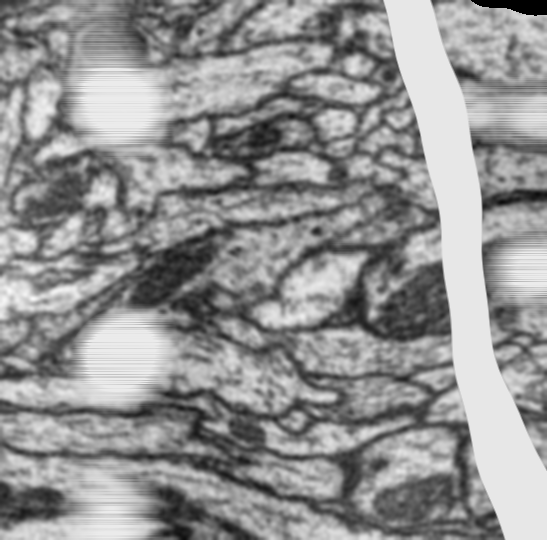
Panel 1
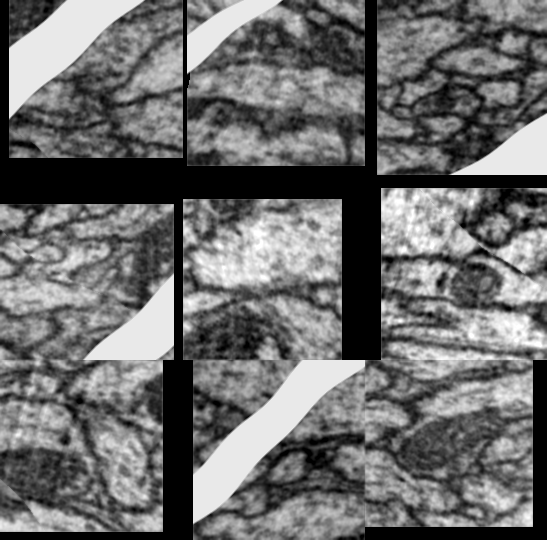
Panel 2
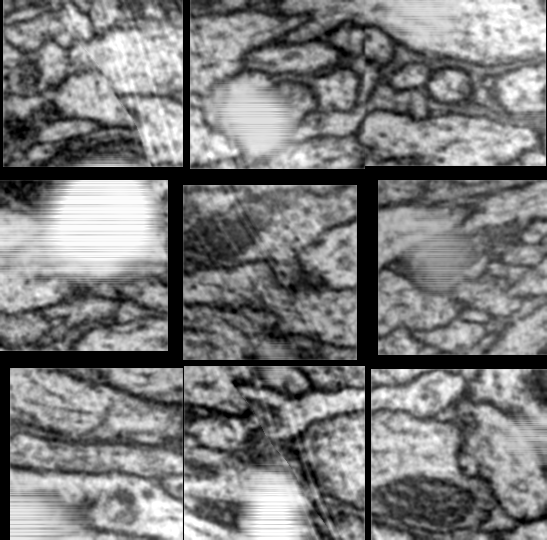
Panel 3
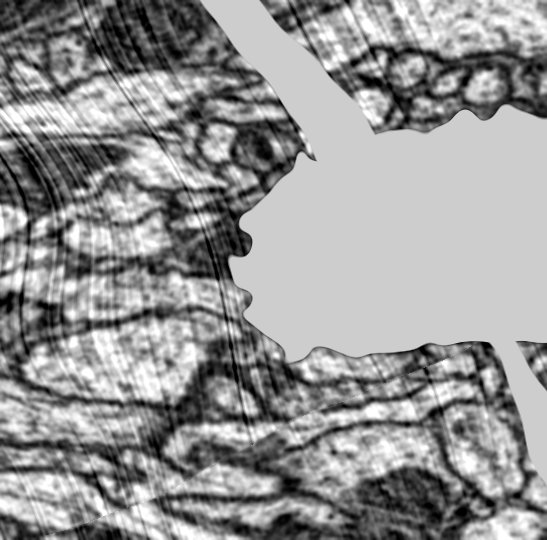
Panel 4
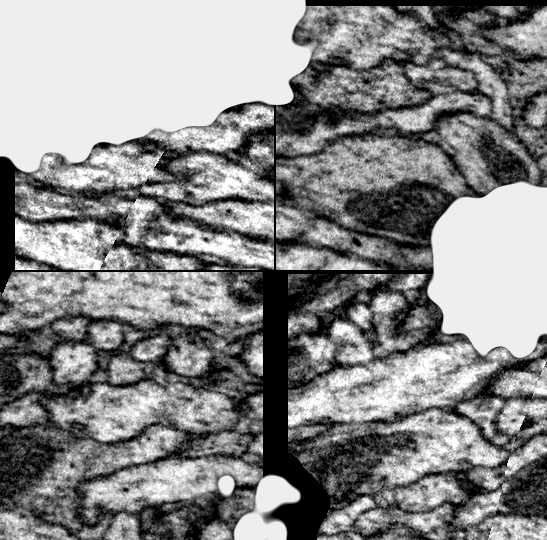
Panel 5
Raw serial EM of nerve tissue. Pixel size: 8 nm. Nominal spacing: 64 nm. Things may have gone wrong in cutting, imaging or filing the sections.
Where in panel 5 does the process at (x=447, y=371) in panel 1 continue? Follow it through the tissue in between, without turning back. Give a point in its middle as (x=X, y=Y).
(x=438, y=78)

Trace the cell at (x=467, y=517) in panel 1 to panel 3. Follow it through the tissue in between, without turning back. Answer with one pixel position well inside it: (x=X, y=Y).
(x=498, y=521)

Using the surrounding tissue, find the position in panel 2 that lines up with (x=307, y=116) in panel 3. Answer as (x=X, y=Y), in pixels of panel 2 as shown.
(x=474, y=108)

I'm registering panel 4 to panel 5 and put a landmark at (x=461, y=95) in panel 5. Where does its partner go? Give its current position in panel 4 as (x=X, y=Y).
(x=454, y=380)

